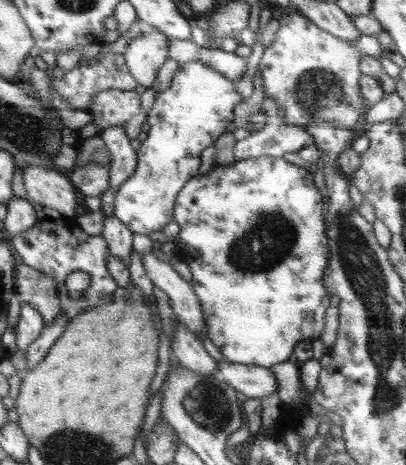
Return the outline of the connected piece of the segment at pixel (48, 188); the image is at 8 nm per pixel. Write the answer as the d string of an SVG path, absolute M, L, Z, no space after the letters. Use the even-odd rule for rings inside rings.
M28 166L22 174L28 199L58 210L62 217L76 219L77 197L72 182L54 168Z

